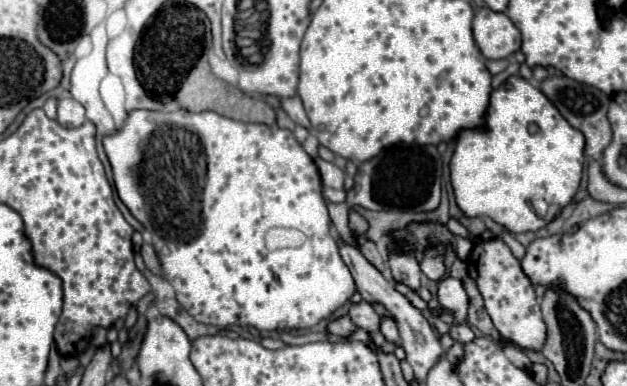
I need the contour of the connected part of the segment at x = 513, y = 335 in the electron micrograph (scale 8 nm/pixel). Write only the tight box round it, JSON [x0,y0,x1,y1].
[467,238,547,352]

